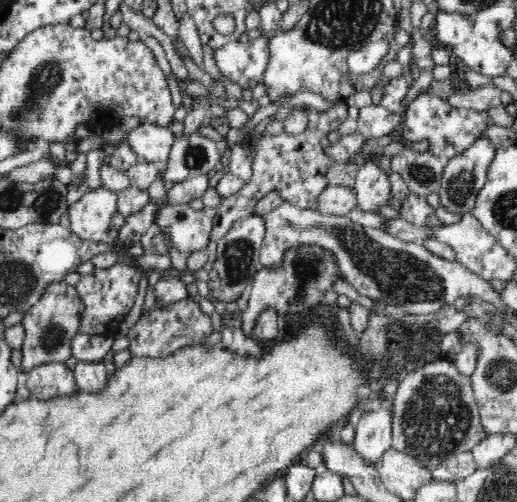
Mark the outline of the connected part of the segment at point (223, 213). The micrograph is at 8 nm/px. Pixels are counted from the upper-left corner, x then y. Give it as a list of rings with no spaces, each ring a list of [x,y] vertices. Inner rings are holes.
[[[346,100],[340,101],[338,105],[332,105],[330,109],[317,111],[308,105],[309,111],[308,126],[306,131],[297,135],[269,135],[263,132],[253,145],[251,151],[252,175],[245,183],[245,186],[236,195],[225,197],[217,207],[216,215],[213,217],[212,231],[209,241],[218,243],[222,239],[230,226],[237,219],[246,217],[255,211],[254,207],[259,199],[262,199],[266,192],[278,188],[282,194],[282,201],[288,200],[298,204],[304,209],[315,209],[315,199],[317,195],[327,186],[325,173],[330,167],[331,161],[325,157],[320,144],[322,137],[327,137],[331,132],[339,130],[341,121],[348,117],[348,107]]]

